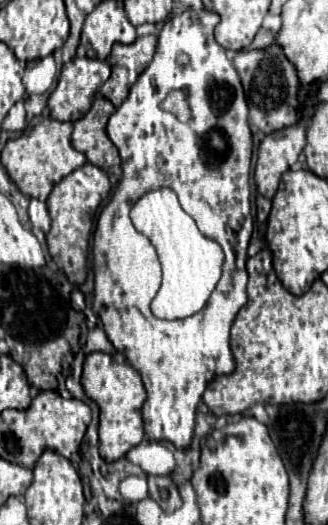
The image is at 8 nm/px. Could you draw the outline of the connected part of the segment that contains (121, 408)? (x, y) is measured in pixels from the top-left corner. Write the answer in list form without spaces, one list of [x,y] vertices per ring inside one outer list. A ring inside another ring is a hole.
[[[104,352],[88,354],[82,370],[82,388],[100,408],[100,456],[108,462],[124,458],[130,448],[144,440],[142,426],[142,404],[146,390],[140,374],[128,362],[114,362]]]

